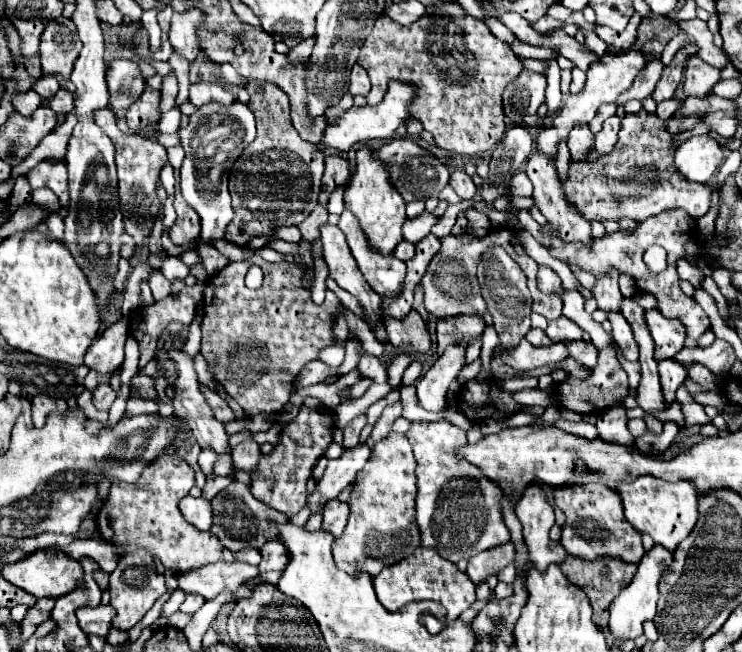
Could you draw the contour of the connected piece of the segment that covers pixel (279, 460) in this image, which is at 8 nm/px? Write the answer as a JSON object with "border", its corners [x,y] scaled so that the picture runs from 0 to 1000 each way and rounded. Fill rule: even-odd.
{"border":[[[404,626],[402,638],[383,653],[377,681],[358,699],[350,699],[340,724],[340,761],[369,782],[377,782],[388,791],[399,788],[412,773],[412,739],[420,727],[420,718],[429,702],[437,699],[439,687],[447,681],[447,666],[453,656],[453,638],[445,626]]]}

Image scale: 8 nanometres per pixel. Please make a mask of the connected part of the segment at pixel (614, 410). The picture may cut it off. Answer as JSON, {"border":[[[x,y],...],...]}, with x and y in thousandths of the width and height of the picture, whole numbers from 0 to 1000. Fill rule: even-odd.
{"border":[[[825,623],[819,629],[814,629],[811,635],[806,635],[806,666],[815,676],[825,676],[836,683],[849,683],[856,678],[854,669],[846,663],[844,656],[844,635],[841,635],[841,623]]]}

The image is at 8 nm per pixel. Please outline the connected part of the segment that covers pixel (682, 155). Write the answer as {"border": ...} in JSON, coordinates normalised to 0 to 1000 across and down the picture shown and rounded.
{"border":[[[933,209],[911,230],[911,258],[938,279],[957,279],[976,248],[973,224],[957,209]]]}

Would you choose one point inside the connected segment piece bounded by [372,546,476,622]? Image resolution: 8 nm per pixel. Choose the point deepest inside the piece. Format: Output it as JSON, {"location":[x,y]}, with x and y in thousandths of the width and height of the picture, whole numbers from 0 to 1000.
{"location":[570,883]}

